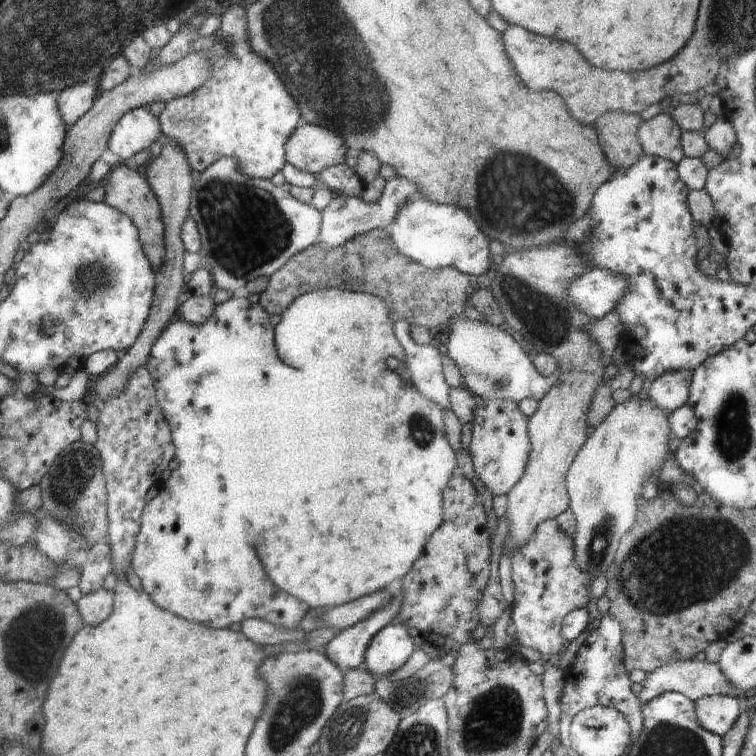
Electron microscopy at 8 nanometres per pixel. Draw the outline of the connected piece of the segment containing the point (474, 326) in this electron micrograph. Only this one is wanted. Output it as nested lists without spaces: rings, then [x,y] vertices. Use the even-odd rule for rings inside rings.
[[[467,317],[455,319],[449,332],[446,350],[450,360],[458,366],[464,386],[487,400],[502,398],[519,403],[524,399],[542,400],[558,379],[558,371],[544,378],[527,354],[527,345],[511,331],[500,330],[486,322]]]

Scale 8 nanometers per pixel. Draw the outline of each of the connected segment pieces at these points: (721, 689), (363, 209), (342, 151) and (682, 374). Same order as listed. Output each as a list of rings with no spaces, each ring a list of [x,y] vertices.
[[[697,659],[690,660],[677,660],[674,662],[668,662],[664,666],[659,666],[658,670],[649,672],[648,676],[642,680],[640,686],[640,694],[637,696],[640,698],[640,704],[644,704],[652,698],[660,696],[661,694],[668,692],[678,692],[688,696],[690,700],[697,701],[699,698],[712,696],[712,695],[728,695],[739,699],[744,699],[748,694],[742,688],[734,686],[720,670],[720,666],[717,663],[710,663],[708,661],[698,661]]]
[[[402,176],[394,177],[386,182],[383,194],[376,203],[368,203],[356,197],[335,194],[330,204],[321,212],[321,229],[318,242],[324,242],[330,248],[336,248],[354,236],[374,229],[386,229],[398,216],[398,210],[404,204],[408,204],[408,200],[422,200],[422,198],[426,199],[424,192],[418,190],[418,186],[414,182],[410,182],[408,178],[402,178]]]
[[[312,123],[296,127],[285,146],[287,163],[317,176],[325,168],[342,165],[351,152],[343,134]]]
[[[692,370],[664,372],[657,376],[648,390],[648,398],[666,414],[687,404],[690,396]]]

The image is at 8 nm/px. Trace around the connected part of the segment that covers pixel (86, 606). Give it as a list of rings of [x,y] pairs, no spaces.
[[[104,587],[83,595],[77,602],[83,624],[100,626],[112,614],[113,602],[114,591],[106,590]]]

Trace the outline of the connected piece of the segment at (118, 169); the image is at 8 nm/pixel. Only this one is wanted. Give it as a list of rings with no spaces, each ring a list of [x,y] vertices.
[[[125,164],[114,166],[111,169],[110,179],[105,185],[104,202],[117,208],[130,218],[139,232],[140,242],[144,252],[154,271],[160,270],[165,258],[165,228],[162,222],[161,208],[156,194],[152,192],[146,176],[140,174],[137,169],[131,169]]]

